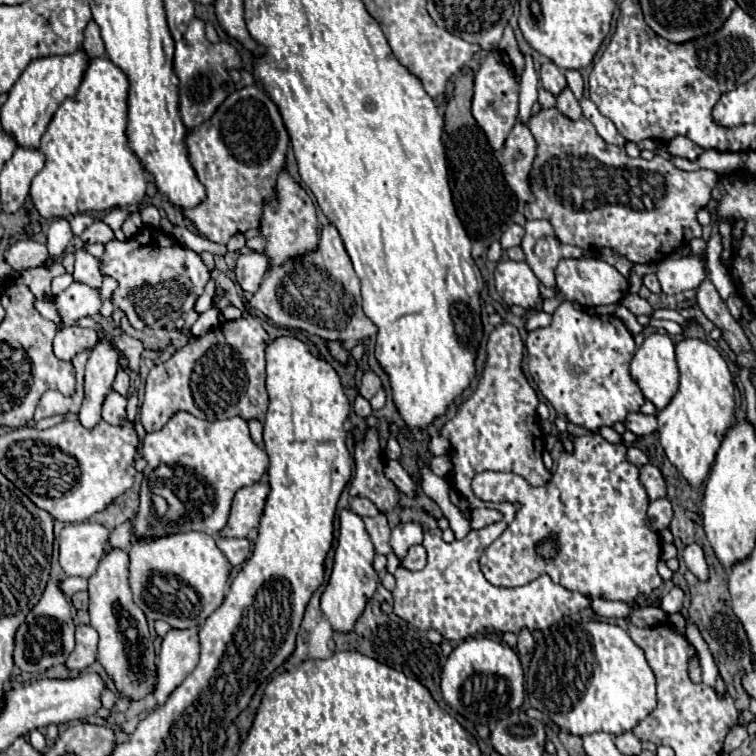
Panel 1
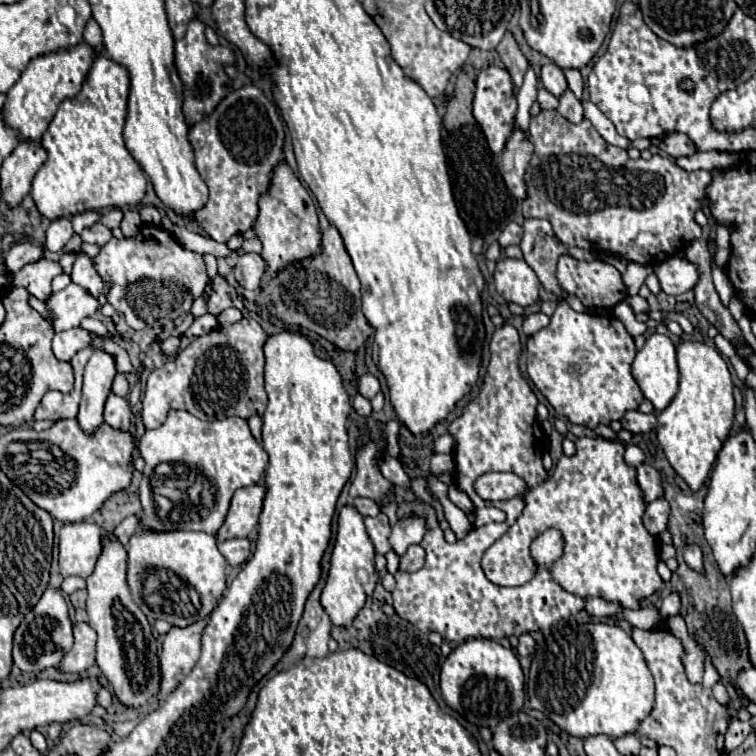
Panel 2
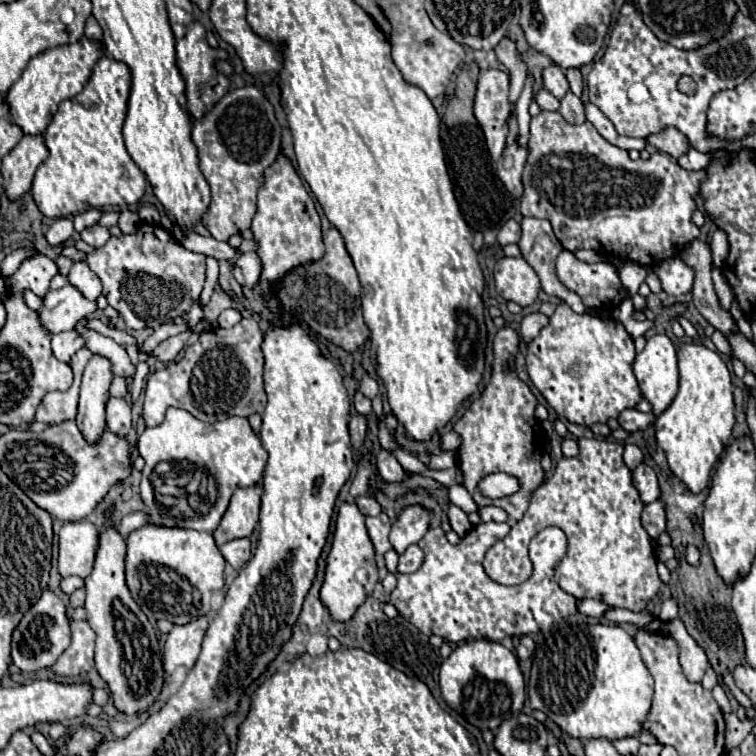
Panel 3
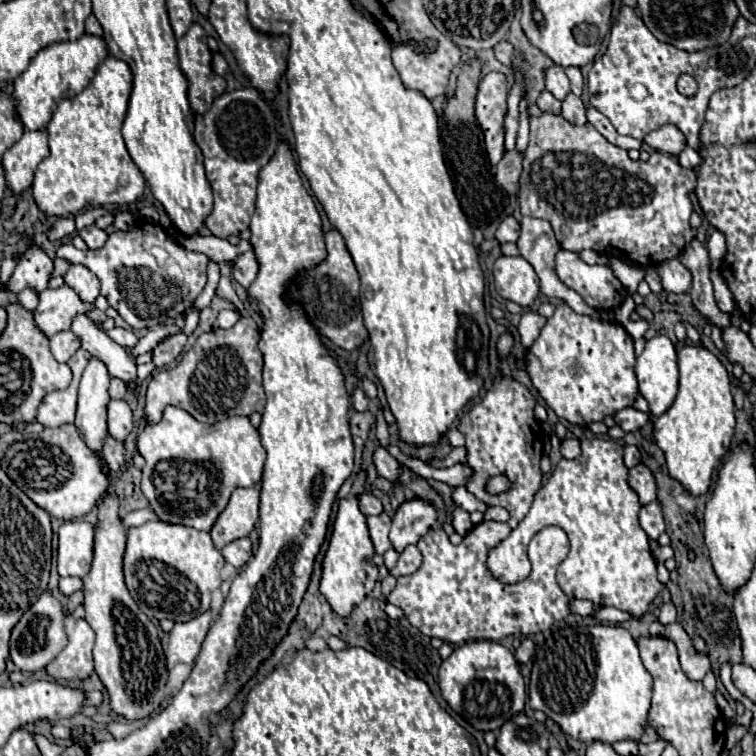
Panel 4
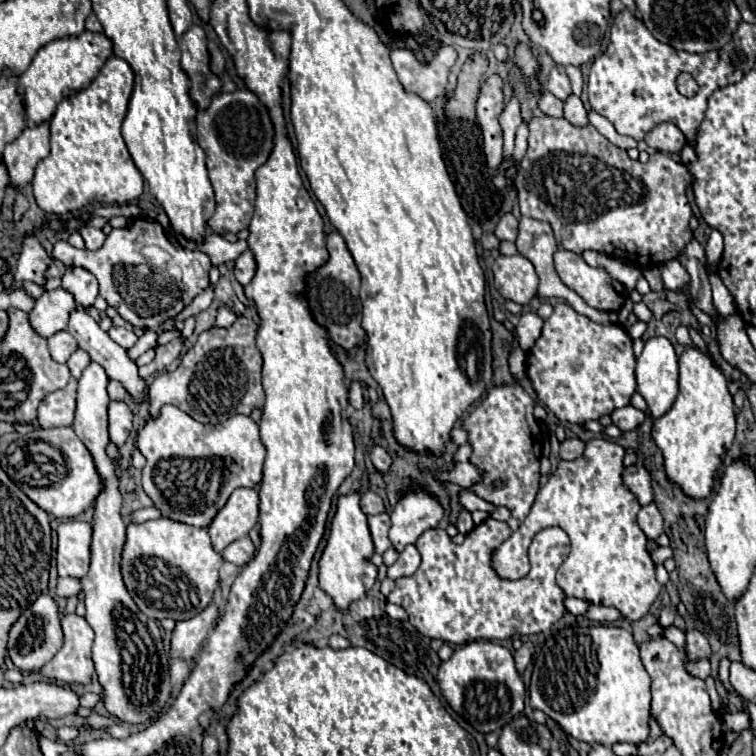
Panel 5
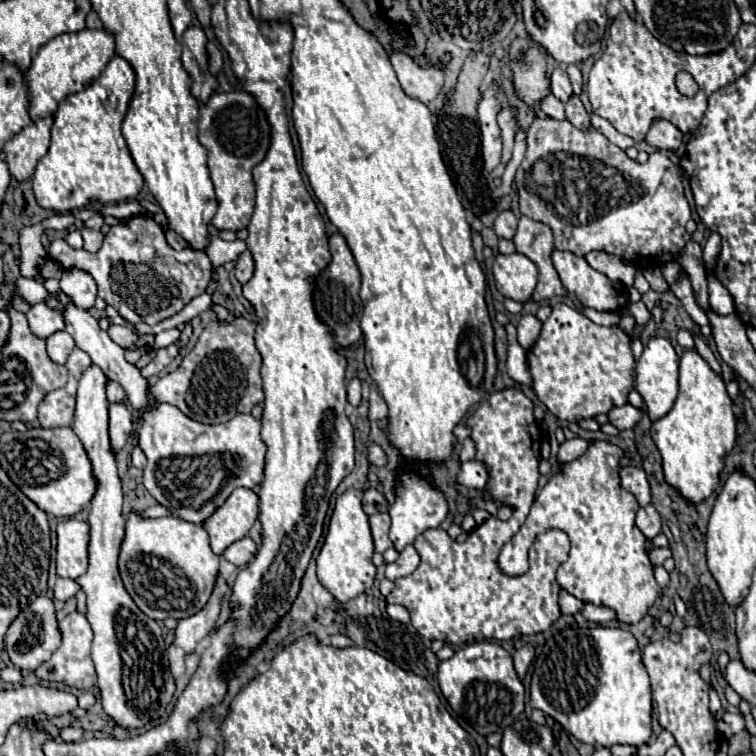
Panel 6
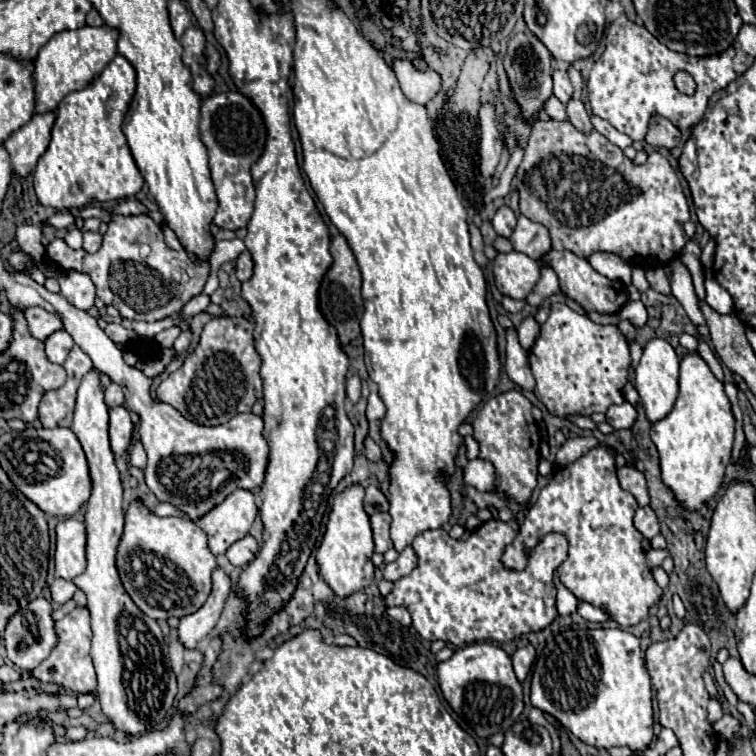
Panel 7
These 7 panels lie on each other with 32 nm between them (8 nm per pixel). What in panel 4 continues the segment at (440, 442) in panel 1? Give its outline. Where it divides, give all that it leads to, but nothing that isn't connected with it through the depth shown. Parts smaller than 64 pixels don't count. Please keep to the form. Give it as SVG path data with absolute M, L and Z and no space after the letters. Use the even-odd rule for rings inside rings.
M452 426L445 434L445 439L453 447L460 447L465 445L464 435L457 429L456 426Z

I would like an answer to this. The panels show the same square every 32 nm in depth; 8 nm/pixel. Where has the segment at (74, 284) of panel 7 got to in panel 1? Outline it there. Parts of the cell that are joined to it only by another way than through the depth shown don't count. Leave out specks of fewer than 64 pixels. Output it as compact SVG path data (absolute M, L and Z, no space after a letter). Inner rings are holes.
M80 248L76 252L76 264L74 264L74 280L88 284L92 288L102 286L102 272L100 272L100 260L92 256L86 248Z

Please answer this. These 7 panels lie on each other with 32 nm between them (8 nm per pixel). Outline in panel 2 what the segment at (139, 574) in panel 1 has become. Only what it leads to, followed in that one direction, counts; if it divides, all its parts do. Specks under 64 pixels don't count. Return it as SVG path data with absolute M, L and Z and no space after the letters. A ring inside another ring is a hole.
M144 532L134 534L128 542L128 586L134 602L150 622L160 618L184 628L208 618L214 610L214 600L220 600L226 590L226 566L228 562L216 548L214 536L204 532Z

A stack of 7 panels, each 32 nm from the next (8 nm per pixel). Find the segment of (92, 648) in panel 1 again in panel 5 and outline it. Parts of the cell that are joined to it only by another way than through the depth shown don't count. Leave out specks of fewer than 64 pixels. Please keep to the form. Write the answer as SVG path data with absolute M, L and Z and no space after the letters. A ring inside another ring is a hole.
M66 614L62 620L62 628L64 628L64 646L62 650L52 658L52 662L48 662L40 672L46 678L52 680L62 680L62 682L80 682L86 684L90 682L90 678L94 676L94 662L92 662L92 646L90 646L90 626L84 618L76 616L76 614Z

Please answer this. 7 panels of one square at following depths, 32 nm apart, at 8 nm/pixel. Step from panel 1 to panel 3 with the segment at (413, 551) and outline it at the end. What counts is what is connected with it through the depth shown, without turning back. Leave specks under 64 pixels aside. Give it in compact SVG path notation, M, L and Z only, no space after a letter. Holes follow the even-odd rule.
M410 546L410 548L400 556L398 572L410 574L410 572L416 572L422 564L424 564L424 552L422 552L422 548L420 548L420 546Z

